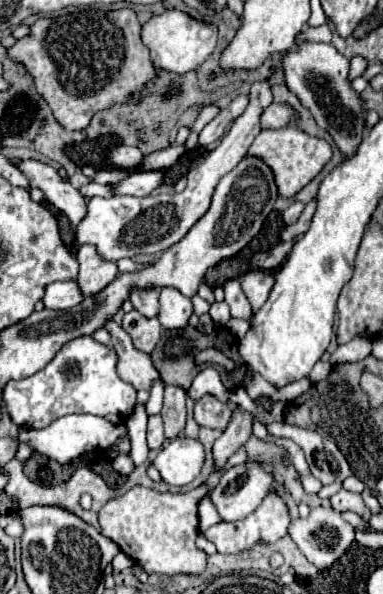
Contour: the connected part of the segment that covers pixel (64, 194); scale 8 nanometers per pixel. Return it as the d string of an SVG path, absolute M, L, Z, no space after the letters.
M23 158L17 168L29 178L31 188L39 188L45 194L45 200L61 210L73 226L83 218L83 212L87 210L85 198L59 176L57 168L33 158Z

